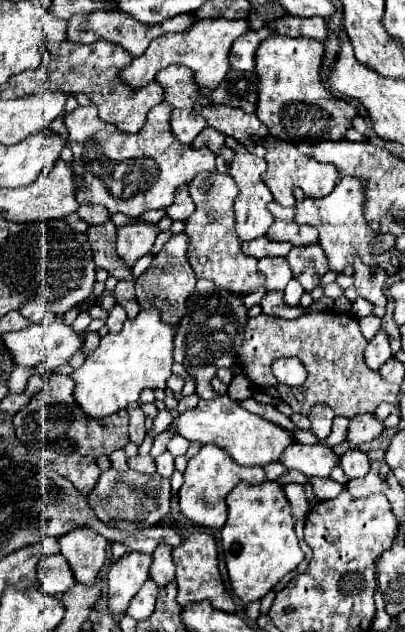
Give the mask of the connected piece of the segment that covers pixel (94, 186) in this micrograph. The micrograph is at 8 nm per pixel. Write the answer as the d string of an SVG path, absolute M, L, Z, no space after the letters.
M167 102L157 104L149 112L145 126L137 134L117 134L115 126L109 126L99 120L95 106L85 108L79 106L75 112L63 118L69 132L69 144L73 150L73 160L69 162L69 168L73 172L79 204L99 204L105 206L109 214L139 216L151 208L167 208L175 198L175 190L181 184L189 184L199 172L215 172L215 154L211 150L205 150L205 146L195 150L175 140L169 126L171 108L173 106L169 106Z

